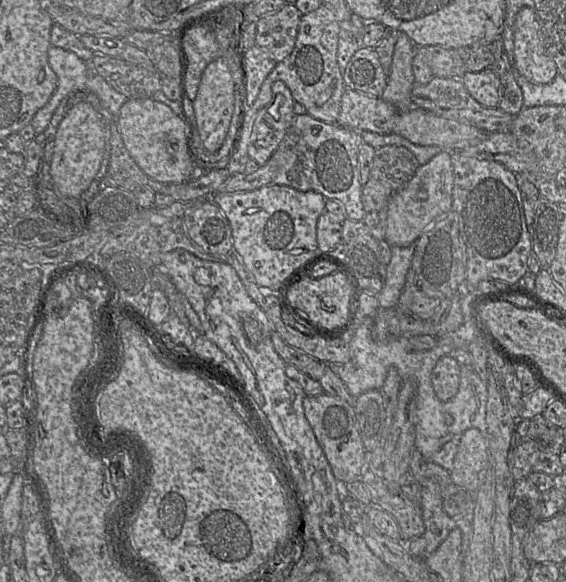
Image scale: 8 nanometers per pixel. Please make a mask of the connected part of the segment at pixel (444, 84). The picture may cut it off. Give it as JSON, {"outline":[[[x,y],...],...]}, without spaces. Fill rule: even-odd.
{"outline":[[[434,76],[427,84],[415,84],[411,92],[413,107],[477,127],[485,132],[508,132],[514,116],[499,107],[489,108],[477,102],[467,91],[461,79]]]}

